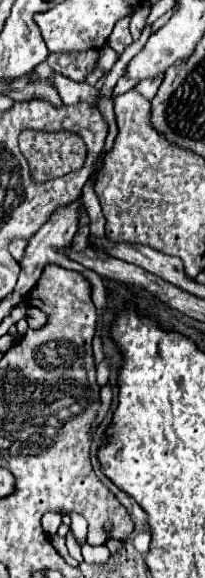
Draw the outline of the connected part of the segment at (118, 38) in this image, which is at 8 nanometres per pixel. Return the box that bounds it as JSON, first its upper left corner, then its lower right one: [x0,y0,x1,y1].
[109,16,133,54]

